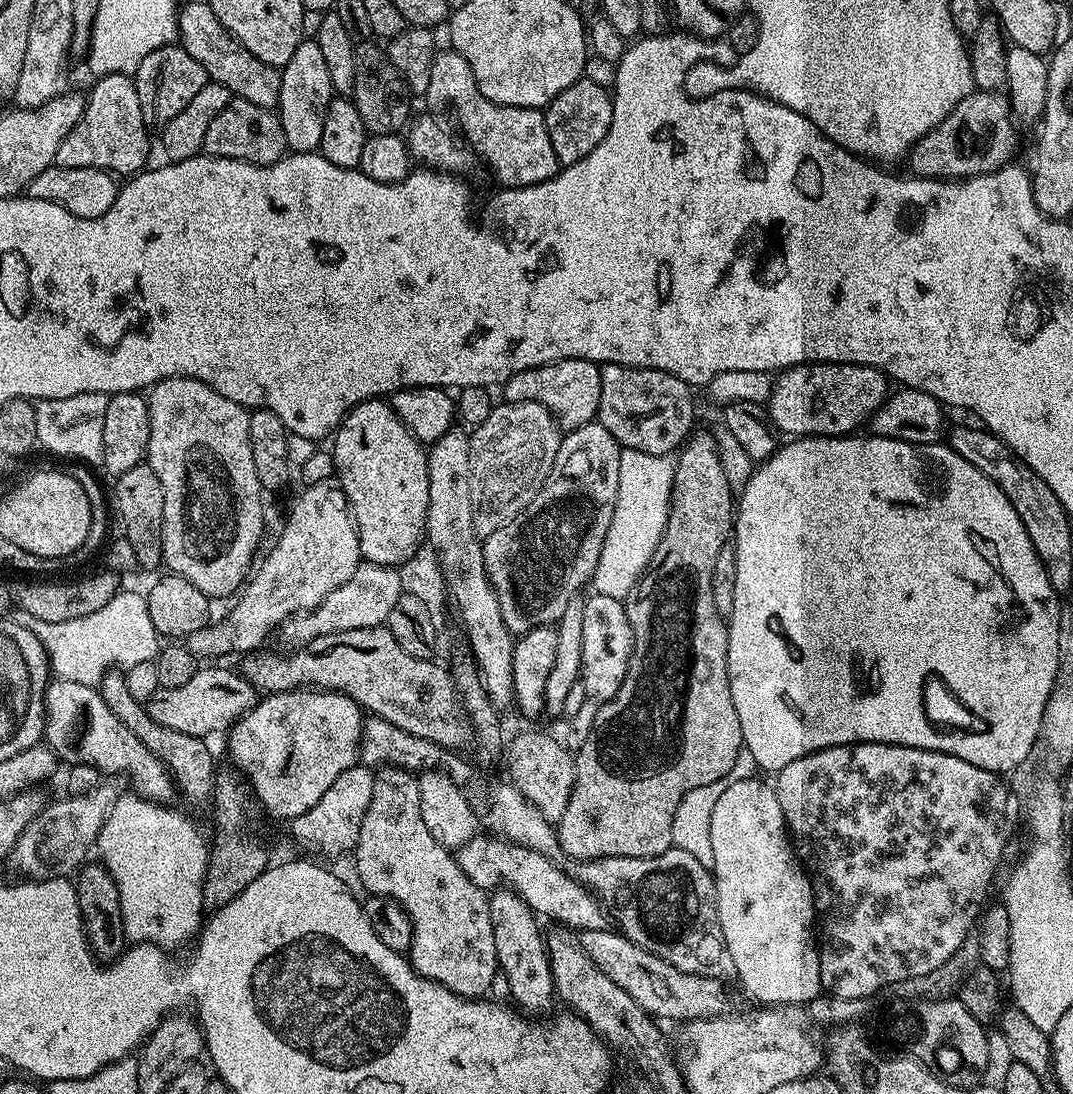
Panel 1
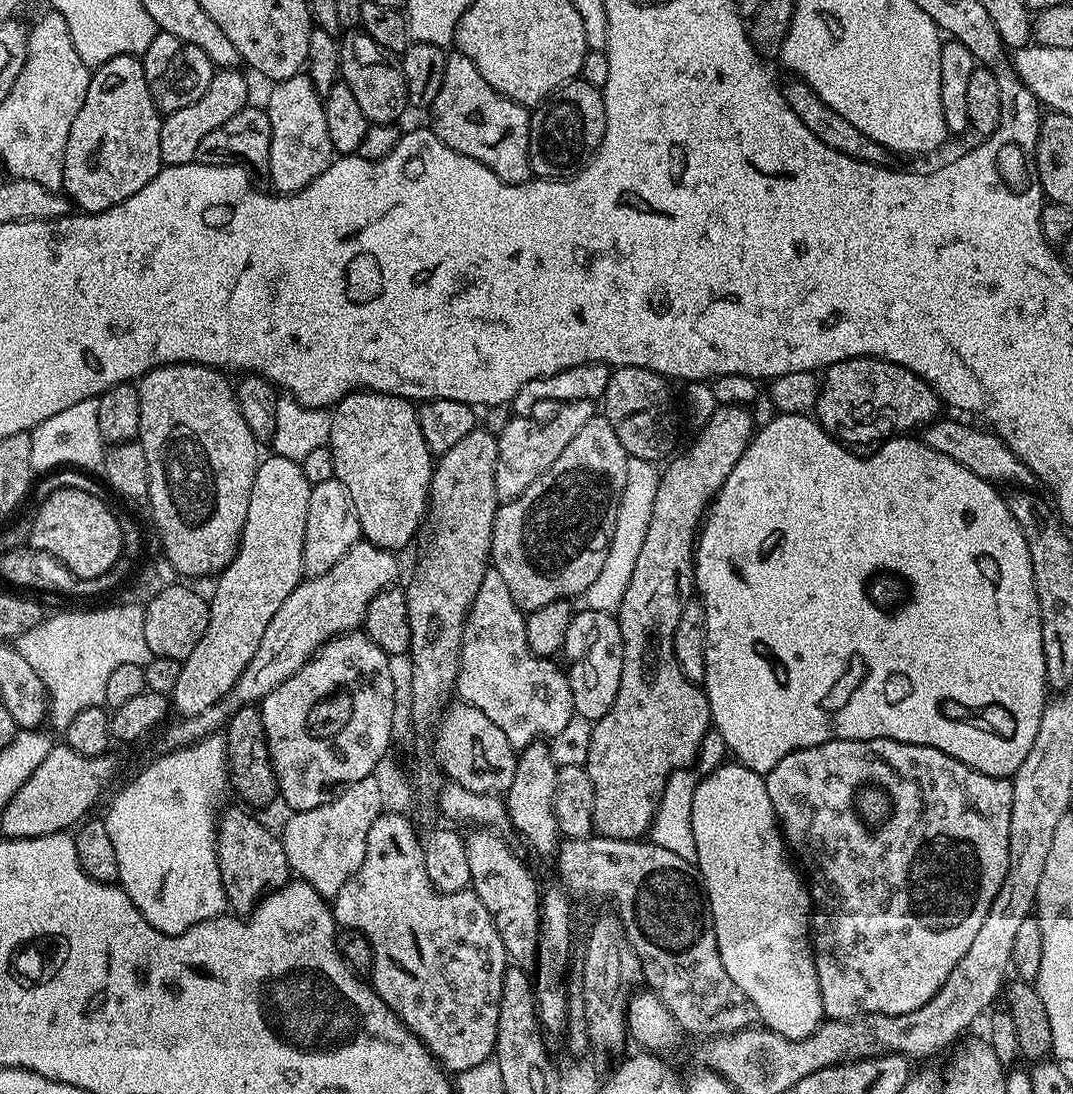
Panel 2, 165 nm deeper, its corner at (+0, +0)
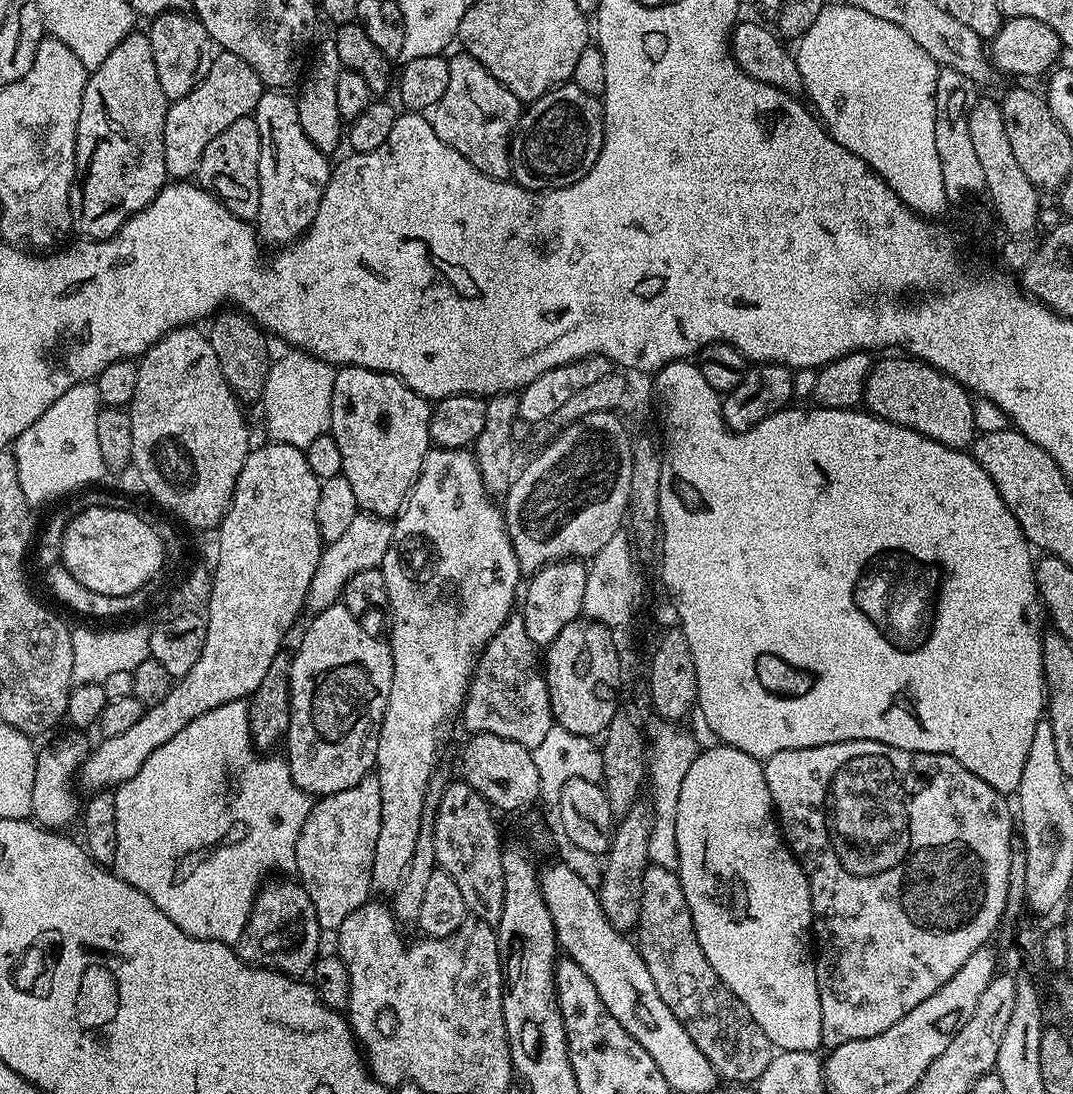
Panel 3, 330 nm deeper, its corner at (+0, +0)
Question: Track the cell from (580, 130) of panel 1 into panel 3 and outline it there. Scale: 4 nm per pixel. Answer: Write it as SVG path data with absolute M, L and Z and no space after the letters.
M574 83L551 88L542 98L523 109L510 141L511 179L531 192L569 188L594 166L604 141L604 110L597 97L586 94Z

